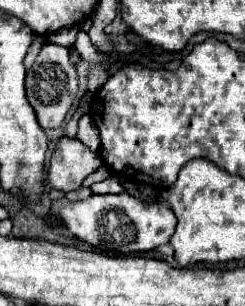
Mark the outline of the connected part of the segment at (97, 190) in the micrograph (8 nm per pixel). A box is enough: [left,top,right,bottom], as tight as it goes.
[91,176,124,194]

